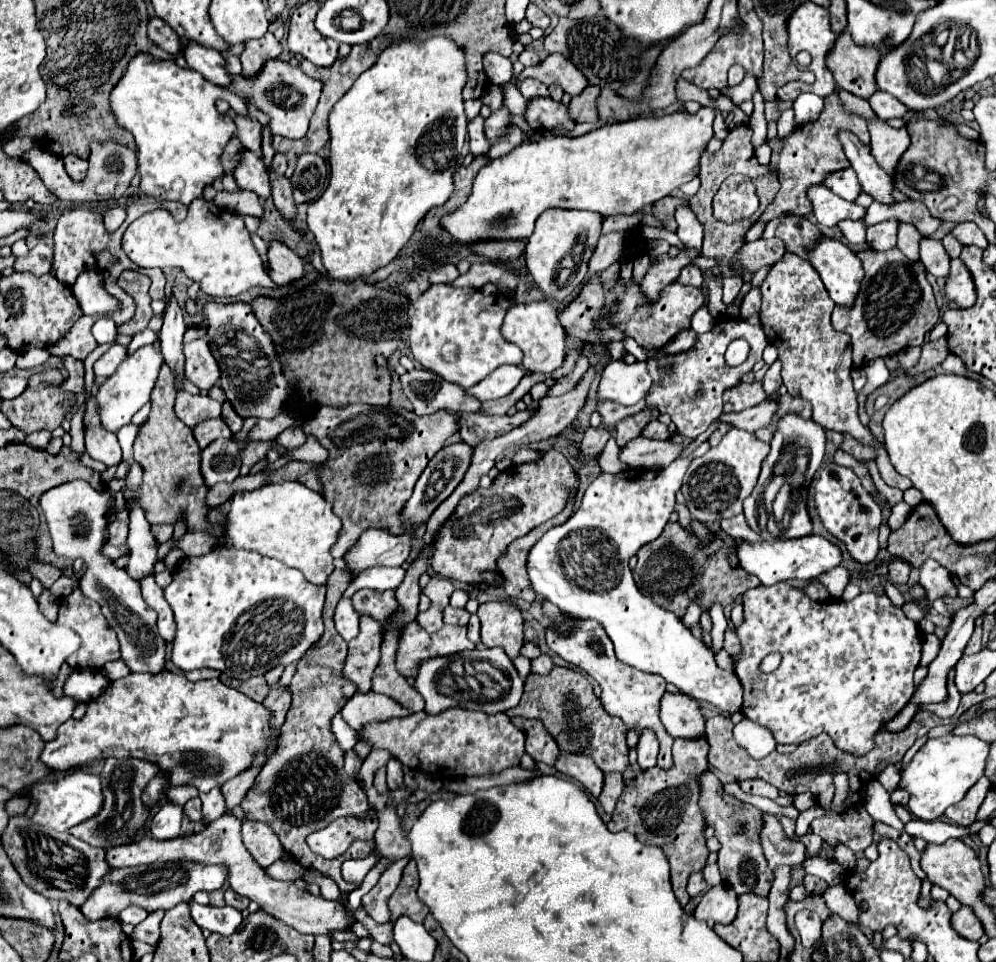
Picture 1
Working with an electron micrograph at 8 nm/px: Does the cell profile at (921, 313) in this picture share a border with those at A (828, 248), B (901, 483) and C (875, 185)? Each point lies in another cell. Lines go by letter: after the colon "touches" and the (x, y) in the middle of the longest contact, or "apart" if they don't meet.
A: touches (861, 284)
B: touches (844, 332)
C: apart

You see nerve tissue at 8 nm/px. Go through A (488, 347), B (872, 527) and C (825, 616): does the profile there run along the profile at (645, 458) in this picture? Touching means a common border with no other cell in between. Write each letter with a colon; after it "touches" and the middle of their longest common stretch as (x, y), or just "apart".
A: apart
B: apart
C: apart

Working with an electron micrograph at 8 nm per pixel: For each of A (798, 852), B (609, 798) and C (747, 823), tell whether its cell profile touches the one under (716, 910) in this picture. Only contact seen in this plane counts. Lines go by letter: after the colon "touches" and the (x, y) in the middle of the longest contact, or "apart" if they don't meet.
A: apart
B: apart
C: touches (731, 887)

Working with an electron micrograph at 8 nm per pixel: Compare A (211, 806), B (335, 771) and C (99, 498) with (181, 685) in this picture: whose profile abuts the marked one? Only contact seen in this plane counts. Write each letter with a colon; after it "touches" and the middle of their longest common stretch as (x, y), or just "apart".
A: touches (210, 789)
B: touches (277, 744)
C: touches (147, 672)

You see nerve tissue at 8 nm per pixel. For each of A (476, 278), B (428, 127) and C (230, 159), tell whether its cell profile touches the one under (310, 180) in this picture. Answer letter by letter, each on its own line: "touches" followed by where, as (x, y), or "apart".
A: apart
B: touches (328, 181)
C: apart

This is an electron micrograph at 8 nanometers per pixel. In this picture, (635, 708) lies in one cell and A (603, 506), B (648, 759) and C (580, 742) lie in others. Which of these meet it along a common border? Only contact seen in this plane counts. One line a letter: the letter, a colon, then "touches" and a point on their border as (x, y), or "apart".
A: touches (608, 638)
B: touches (656, 740)
C: touches (613, 715)

